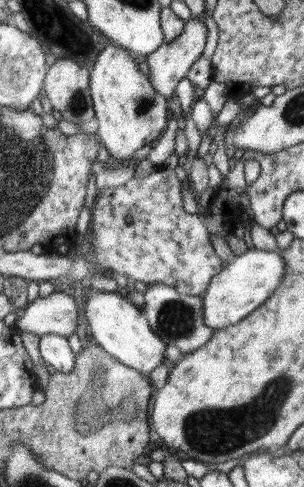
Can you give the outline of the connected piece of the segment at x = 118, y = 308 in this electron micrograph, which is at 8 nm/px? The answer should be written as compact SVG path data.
M89 286L87 290L85 315L91 326L91 333L93 339L99 344L109 355L112 355L117 361L127 365L131 369L141 372L144 376L151 381L151 371L155 367L159 367L162 363L167 363L165 356L166 343L155 335L154 330L151 329L148 319L145 317L143 311L131 304L125 296L118 294L117 292L109 293L108 291L95 291Z

